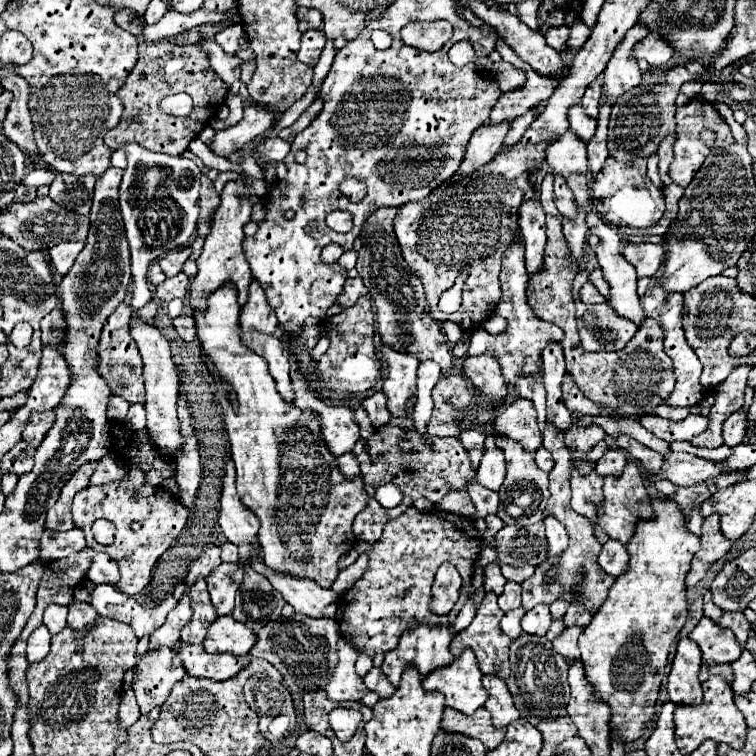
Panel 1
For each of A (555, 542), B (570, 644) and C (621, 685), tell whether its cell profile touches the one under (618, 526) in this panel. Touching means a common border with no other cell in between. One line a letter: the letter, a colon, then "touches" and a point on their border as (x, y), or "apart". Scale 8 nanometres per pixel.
A: apart
B: apart
C: touches (643, 519)

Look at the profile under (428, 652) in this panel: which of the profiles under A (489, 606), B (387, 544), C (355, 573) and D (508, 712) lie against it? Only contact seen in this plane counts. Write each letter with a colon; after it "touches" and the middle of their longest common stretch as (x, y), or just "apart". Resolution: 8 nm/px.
A: touches (449, 645)
B: touches (408, 630)
C: apart
D: apart

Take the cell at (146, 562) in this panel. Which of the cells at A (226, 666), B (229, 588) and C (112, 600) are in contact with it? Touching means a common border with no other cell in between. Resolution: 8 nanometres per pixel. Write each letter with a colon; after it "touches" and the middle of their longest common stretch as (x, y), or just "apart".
A: apart
B: apart
C: touches (124, 592)

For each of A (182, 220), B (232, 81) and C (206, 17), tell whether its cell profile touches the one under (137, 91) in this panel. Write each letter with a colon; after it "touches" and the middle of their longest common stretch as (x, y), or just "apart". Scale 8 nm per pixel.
A: touches (149, 149)
B: touches (214, 69)
C: touches (157, 39)

